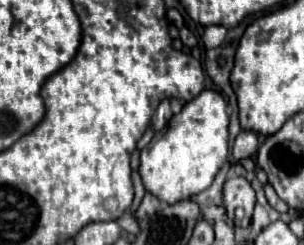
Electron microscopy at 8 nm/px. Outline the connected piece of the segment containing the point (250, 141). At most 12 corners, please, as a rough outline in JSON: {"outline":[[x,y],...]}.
{"outline":[[241,131],[233,143],[233,165],[253,157],[259,137]]}

